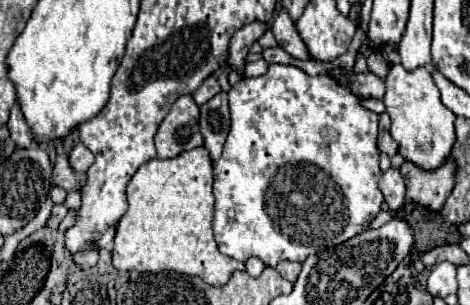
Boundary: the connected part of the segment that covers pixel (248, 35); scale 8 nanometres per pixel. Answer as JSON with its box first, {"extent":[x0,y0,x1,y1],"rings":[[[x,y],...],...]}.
{"extent":[227,21,267,75],"rings":[[[253,21],[245,27],[241,27],[233,37],[231,37],[231,43],[229,43],[229,55],[227,55],[227,65],[231,67],[231,71],[243,75],[243,67],[245,67],[245,59],[247,59],[247,53],[249,53],[249,47],[265,33],[267,25],[265,23],[259,23],[259,21]]]}

